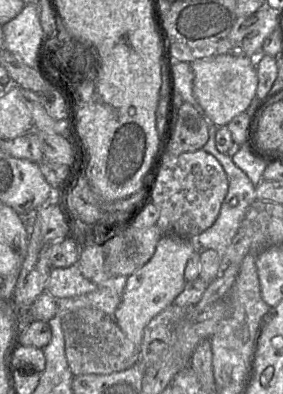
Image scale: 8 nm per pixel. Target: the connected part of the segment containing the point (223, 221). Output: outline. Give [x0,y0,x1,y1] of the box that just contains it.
[192,124,256,258]

